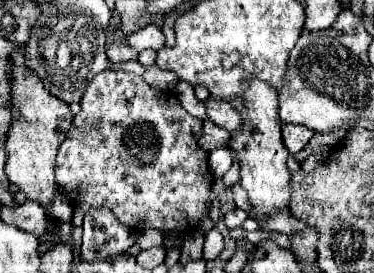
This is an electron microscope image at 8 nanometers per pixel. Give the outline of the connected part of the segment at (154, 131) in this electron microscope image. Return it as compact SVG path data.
M128 71L98 73L82 101L80 113L72 119L66 139L56 155L56 183L82 211L90 207L108 207L116 219L132 229L160 229L160 231L196 231L212 185L208 167L208 153L196 145L202 133L202 119L184 111L174 91L160 91L150 87L140 75Z

